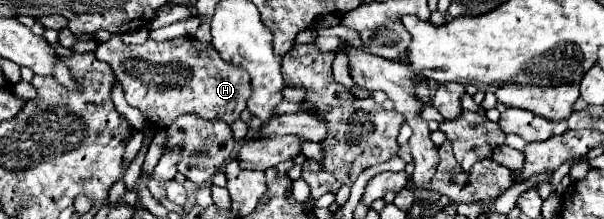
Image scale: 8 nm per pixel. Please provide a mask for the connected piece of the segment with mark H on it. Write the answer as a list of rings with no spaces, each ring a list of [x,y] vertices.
[[[112,35],[110,41],[98,45],[94,55],[114,69],[128,105],[140,109],[154,127],[170,127],[186,113],[194,113],[206,121],[222,119],[232,125],[240,119],[250,97],[250,75],[244,69],[226,65],[212,43],[200,43],[194,37],[178,37],[162,43],[148,39],[144,45],[128,47],[118,35]]]

